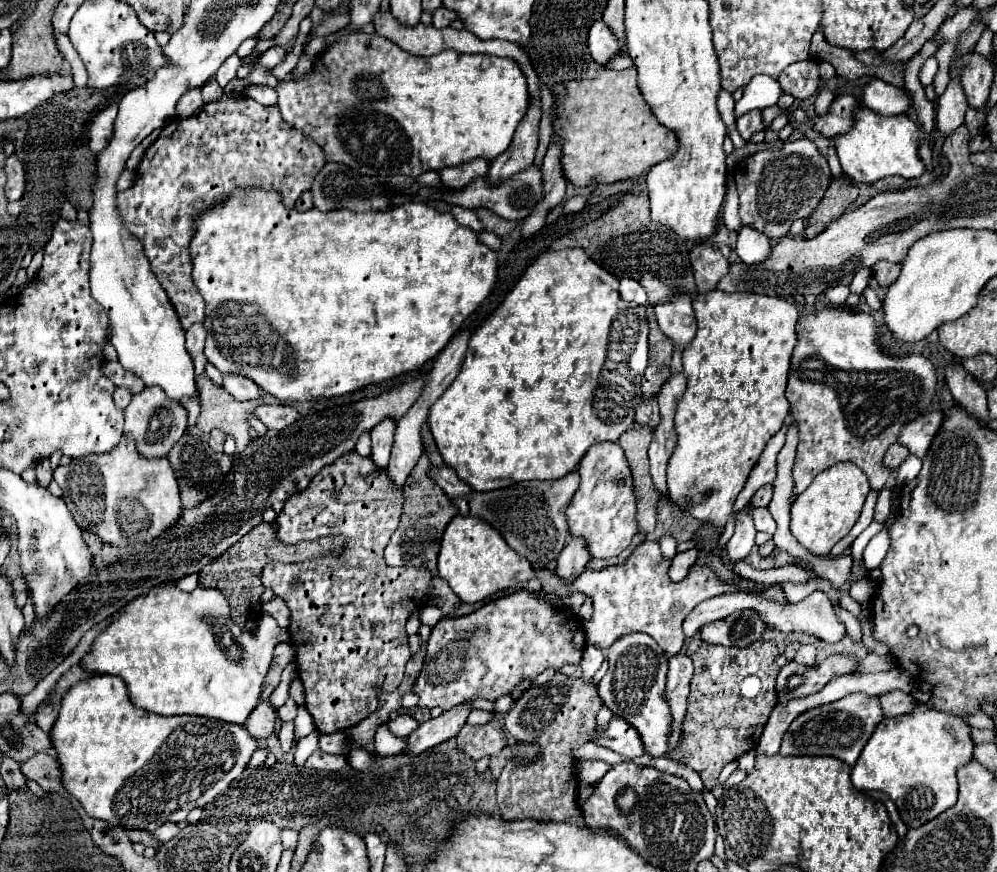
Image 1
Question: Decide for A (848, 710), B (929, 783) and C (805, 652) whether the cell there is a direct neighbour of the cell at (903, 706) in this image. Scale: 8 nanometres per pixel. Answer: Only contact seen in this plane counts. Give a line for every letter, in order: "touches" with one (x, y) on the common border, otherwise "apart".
A: touches (880, 706)
B: touches (902, 713)
C: apart

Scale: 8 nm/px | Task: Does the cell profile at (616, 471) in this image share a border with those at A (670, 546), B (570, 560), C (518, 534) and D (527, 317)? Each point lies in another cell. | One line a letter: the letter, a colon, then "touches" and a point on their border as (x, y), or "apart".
A: apart
B: touches (586, 542)
C: touches (571, 500)
D: touches (594, 444)

